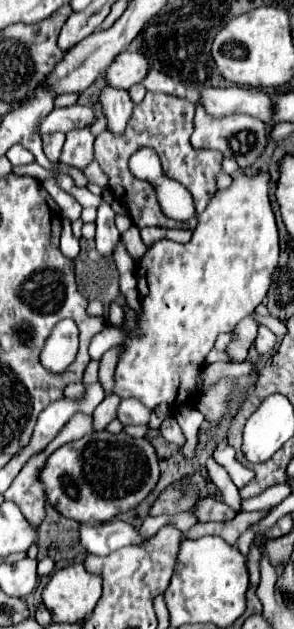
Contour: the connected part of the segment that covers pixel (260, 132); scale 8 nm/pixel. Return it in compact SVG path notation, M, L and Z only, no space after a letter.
M197 106L197 112L195 112L195 132L191 136L191 144L195 148L219 150L219 152L223 152L223 156L235 158L241 168L249 168L265 152L267 142L269 140L267 140L265 124L259 118L247 116L247 114L235 114L235 116L227 116L227 118L221 118L219 120L219 118L207 116L203 112L203 108Z

